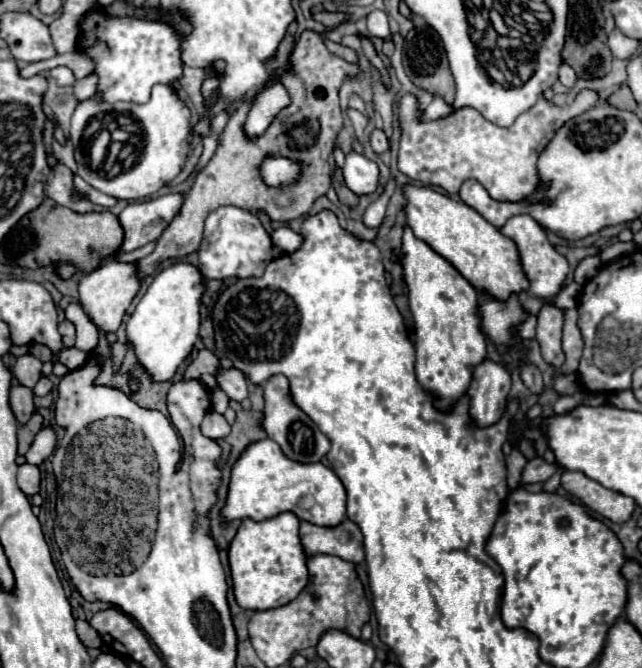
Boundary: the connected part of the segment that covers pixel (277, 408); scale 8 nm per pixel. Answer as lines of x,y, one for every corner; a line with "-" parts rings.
285,376
269,378
263,386
263,396
265,396
263,428
265,428
267,436
279,444
283,454
289,460
295,460
301,464
311,464
311,462
323,460
323,456
329,452
329,440
327,440
327,436
321,434
321,430
313,424
313,420
293,404
293,400
289,396
287,378

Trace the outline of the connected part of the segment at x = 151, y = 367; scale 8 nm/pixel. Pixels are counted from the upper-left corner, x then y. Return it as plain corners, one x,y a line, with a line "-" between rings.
173,264
171,268
161,270
145,296
135,306
127,322
127,342
133,346
133,352
139,364
155,382
167,382
175,376
181,362
191,354
193,344
199,338
199,302
203,296
203,276
197,266
191,264

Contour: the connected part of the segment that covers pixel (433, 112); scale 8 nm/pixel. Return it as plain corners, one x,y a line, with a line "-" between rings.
437,96
427,108
425,108
425,114
423,114
423,120
437,120
437,118
443,118
447,114
453,112
453,106
447,104
441,96

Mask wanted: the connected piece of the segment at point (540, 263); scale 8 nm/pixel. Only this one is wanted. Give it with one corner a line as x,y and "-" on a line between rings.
519,214
519,216
513,216
507,220
507,224
501,228
501,232
511,238
515,244
517,244
517,250
519,250
519,262
521,262
521,268
529,280
529,290
525,290
523,294
531,296
531,298
541,298
543,302
547,302
549,298
553,298
561,288
563,288
563,282
565,282
565,276
569,272
569,264
565,260
565,256
561,256
547,240
547,234
545,230
527,214

